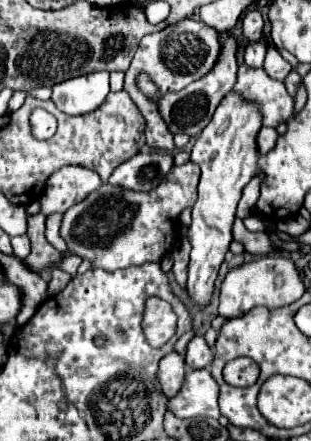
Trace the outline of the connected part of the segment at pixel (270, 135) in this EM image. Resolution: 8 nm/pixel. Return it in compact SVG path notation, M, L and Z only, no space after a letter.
M261 127L259 133L257 133L257 151L259 155L265 155L269 153L273 147L275 147L275 141L277 141L277 131L271 129L271 127Z

